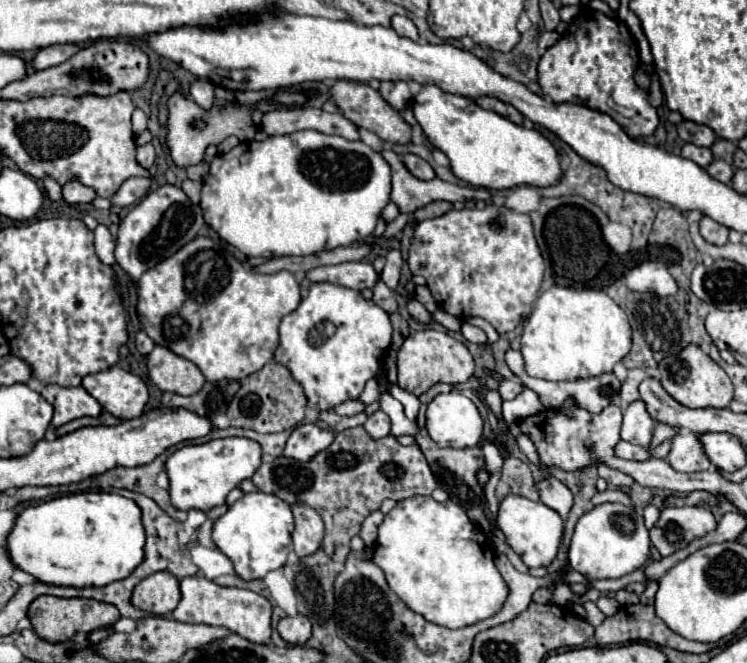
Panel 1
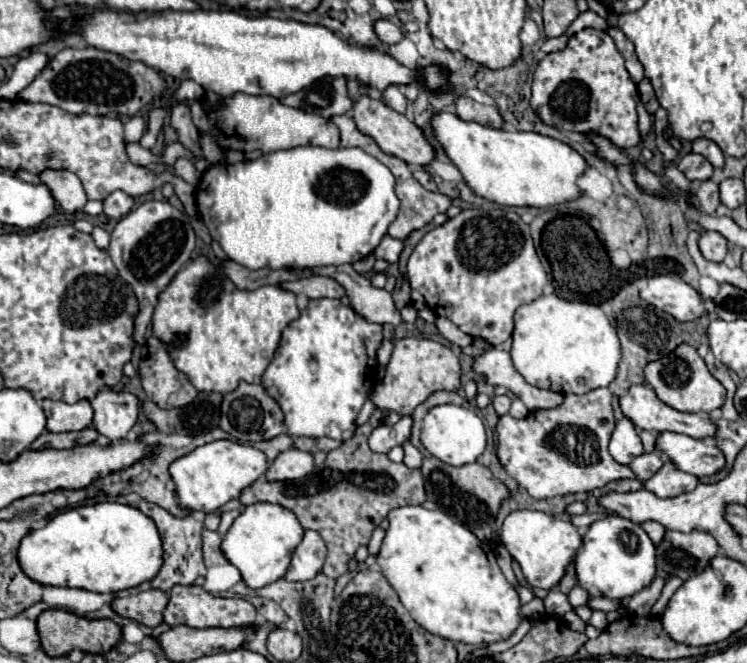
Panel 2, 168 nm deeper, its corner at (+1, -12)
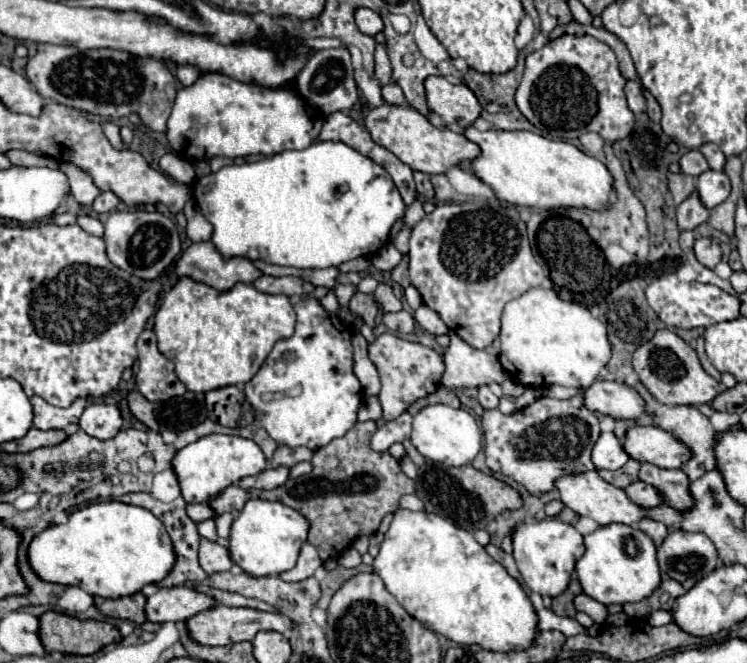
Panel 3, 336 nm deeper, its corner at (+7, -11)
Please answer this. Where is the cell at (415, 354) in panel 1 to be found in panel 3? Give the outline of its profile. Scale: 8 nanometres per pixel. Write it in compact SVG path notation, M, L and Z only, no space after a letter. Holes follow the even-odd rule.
M394 333L380 335L372 345L368 345L368 355L378 369L382 389L380 389L380 405L384 411L384 421L392 421L402 415L410 403L420 397L434 393L440 385L444 373L444 359L432 347L424 347L420 343L412 343L396 337Z

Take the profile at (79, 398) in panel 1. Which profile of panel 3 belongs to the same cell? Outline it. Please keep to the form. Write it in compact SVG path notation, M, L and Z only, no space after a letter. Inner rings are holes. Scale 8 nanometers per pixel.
M32 397L30 399L34 405L34 427L36 429L64 429L70 423L78 423L84 407L86 407L86 399L76 399L70 407L62 409L62 407L54 407L50 403L46 403L42 397Z

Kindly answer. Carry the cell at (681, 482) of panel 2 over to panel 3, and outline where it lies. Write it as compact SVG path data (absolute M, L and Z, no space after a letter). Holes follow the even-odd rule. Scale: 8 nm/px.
M644 481L632 483L632 487L626 487L626 493L640 507L656 507L656 505L660 505L664 501L662 493L656 487L644 483Z

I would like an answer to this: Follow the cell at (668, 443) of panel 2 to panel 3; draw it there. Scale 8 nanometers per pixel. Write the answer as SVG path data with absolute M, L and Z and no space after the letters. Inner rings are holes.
M636 425L626 433L624 449L636 461L648 461L662 469L678 469L692 457L692 449L672 433L656 425Z

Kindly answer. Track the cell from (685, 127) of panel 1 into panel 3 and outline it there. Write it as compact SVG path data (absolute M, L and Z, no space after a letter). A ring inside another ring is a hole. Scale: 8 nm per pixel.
M704 143L698 151L706 157L710 169L714 169L714 171L722 171L722 169L724 169L726 157L724 157L724 153L716 147L716 143Z

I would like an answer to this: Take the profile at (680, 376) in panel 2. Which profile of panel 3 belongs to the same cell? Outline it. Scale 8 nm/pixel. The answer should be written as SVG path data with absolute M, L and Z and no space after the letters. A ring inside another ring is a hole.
M668 329L658 331L656 339L644 343L644 347L638 347L632 363L642 385L650 391L654 399L664 405L704 405L720 393L720 383L702 369L696 351Z

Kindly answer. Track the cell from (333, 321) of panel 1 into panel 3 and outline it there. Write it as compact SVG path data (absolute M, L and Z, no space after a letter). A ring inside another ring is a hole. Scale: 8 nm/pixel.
M314 295L302 297L296 305L296 331L288 339L280 339L266 361L262 363L260 371L244 385L244 393L248 395L248 401L252 403L256 411L256 419L262 423L262 427L268 431L268 435L288 447L312 447L314 451L328 445L332 439L342 437L354 423L356 413L362 403L362 385L352 369L352 353L346 349L342 331L346 329L344 323L338 319L338 315L326 311Z

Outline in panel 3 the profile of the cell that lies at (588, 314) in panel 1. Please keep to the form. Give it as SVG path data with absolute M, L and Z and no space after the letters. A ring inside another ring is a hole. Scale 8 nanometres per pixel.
M532 289L510 301L502 313L500 363L524 387L590 387L606 367L612 347L606 327L586 307L562 301L552 289Z

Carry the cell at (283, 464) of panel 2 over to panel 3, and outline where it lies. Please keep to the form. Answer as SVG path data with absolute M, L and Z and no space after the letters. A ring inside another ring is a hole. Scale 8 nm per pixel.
M266 467L262 473L254 477L244 477L238 485L244 489L276 489L284 485L284 481L290 477L288 467Z

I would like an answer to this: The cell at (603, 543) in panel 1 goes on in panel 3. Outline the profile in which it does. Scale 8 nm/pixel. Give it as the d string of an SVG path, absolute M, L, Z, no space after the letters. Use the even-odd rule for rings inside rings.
M610 523L598 527L594 533L584 537L586 553L576 563L578 581L582 591L592 599L610 603L634 603L646 599L660 585L660 569L656 563L656 547L652 539L630 525Z

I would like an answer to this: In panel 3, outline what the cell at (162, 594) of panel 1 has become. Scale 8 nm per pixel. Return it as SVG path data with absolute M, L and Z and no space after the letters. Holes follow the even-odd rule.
M134 593L128 597L118 597L118 599L104 599L104 597L94 597L96 607L106 615L106 617L116 617L116 619L128 619L134 621L136 625L142 625L146 621L146 597L142 593Z

